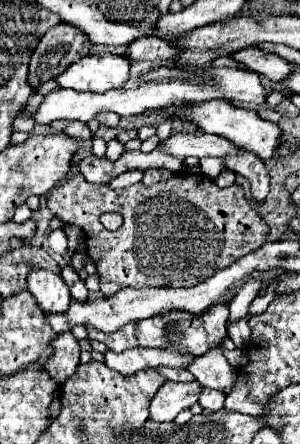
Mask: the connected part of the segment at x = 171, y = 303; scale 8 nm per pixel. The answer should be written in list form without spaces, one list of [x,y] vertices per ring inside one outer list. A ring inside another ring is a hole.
[[[255,252],[249,256],[243,256],[241,260],[237,260],[237,264],[233,264],[231,268],[225,268],[223,272],[217,272],[215,276],[211,276],[209,280],[203,280],[201,284],[193,286],[193,288],[123,288],[121,292],[117,292],[111,298],[101,298],[101,300],[87,300],[85,304],[77,304],[71,302],[69,312],[65,314],[57,314],[57,316],[49,316],[45,314],[47,324],[51,324],[51,328],[57,334],[63,334],[67,330],[71,330],[77,324],[83,326],[95,326],[101,332],[115,332],[121,326],[129,324],[129,322],[137,322],[137,320],[145,320],[145,318],[155,318],[161,316],[165,312],[171,310],[185,310],[185,312],[203,312],[207,310],[211,304],[217,302],[217,298],[221,298],[229,288],[233,288],[239,280],[243,280],[245,276],[253,274],[253,272],[261,272],[263,270],[263,252]]]

